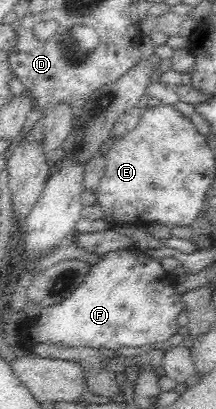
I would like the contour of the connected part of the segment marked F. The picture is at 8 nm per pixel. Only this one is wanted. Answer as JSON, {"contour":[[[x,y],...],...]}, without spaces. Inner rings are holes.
{"contour":[[[118,249],[106,253],[100,262],[92,266],[84,283],[76,288],[65,300],[54,306],[41,308],[39,316],[27,320],[16,332],[17,344],[32,349],[40,344],[57,347],[92,347],[116,350],[122,346],[140,348],[154,342],[164,342],[176,334],[179,328],[178,314],[185,308],[181,298],[170,286],[167,272],[160,260],[142,255],[142,250]]]}

